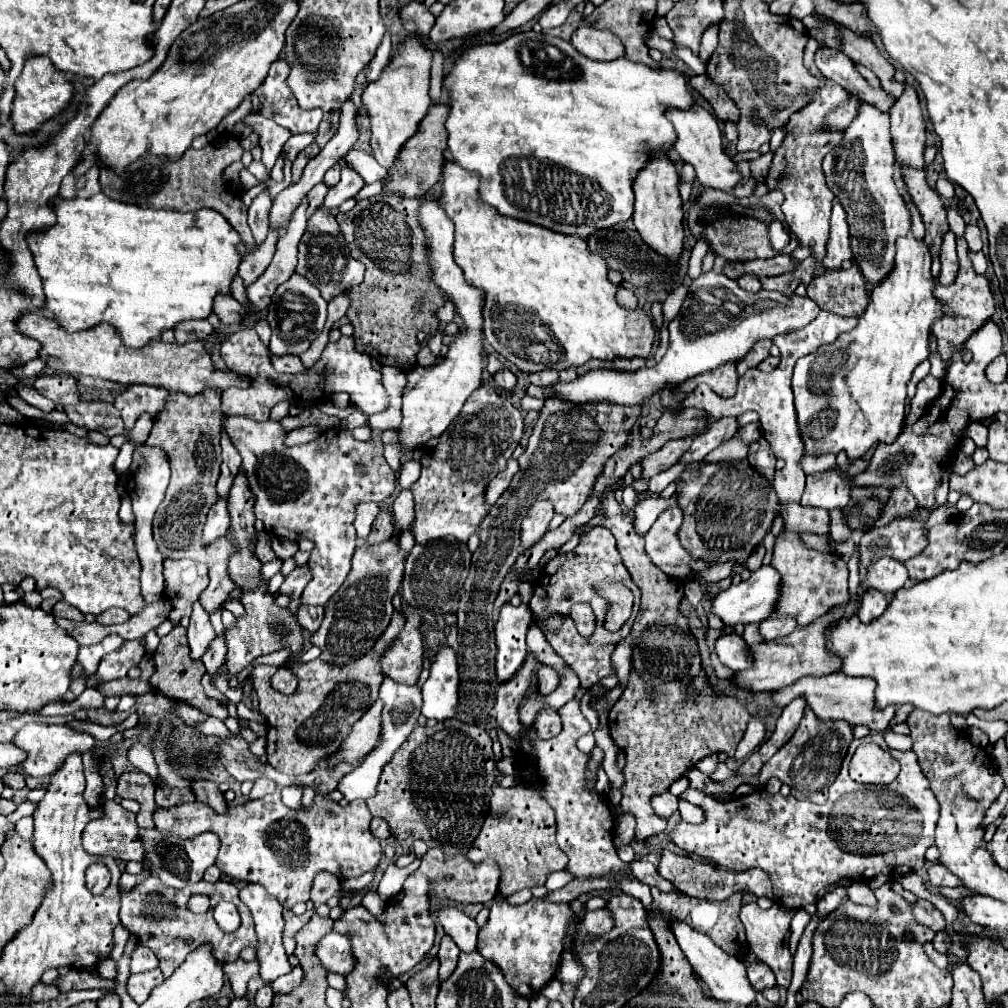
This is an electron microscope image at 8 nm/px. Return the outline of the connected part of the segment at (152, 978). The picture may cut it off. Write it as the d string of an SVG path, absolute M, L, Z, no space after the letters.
M154 968L154 970L148 970L148 972L140 972L140 974L130 974L128 978L128 984L126 984L126 990L128 994L132 996L132 1000L136 1004L142 1004L154 986L158 986L160 982L164 980L160 968Z

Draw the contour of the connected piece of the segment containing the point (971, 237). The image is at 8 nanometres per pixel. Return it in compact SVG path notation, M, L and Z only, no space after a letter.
M968 224L964 238L966 238L966 242L968 242L968 246L970 246L972 252L978 252L978 250L982 248L982 240L980 240L980 230L978 230L978 226Z

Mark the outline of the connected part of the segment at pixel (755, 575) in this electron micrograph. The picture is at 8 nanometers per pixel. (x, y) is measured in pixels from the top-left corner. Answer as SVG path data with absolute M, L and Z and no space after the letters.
M762 566L756 572L752 572L750 580L744 580L740 584L730 584L728 590L720 592L712 600L710 612L716 614L726 626L748 624L748 622L762 622L762 620L770 618L770 614L774 612L774 604L778 600L778 584L780 584L778 572L774 568L770 568L770 566Z

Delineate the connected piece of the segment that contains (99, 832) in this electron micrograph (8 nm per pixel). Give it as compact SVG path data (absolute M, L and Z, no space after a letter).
M104 798L102 818L90 820L82 834L82 846L92 856L142 862L142 842L138 840L136 814L124 810L112 798Z

